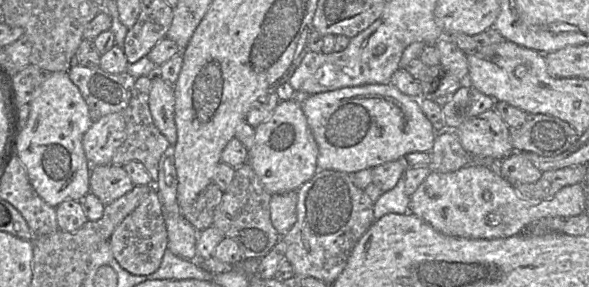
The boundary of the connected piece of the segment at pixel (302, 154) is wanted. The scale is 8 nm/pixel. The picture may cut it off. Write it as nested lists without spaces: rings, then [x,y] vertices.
[[[280,101],[271,116],[255,128],[247,162],[271,195],[297,191],[317,172],[318,146],[307,124],[300,102]]]

